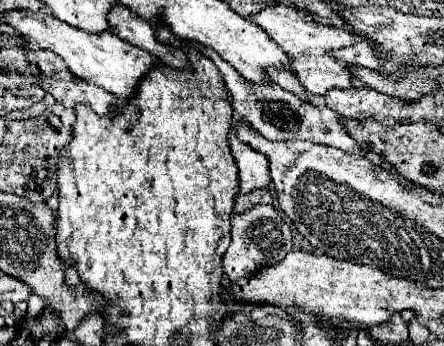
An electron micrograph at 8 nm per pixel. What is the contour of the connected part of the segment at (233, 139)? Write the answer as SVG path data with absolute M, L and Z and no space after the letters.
M235 129L229 131L229 147L233 151L233 159L239 169L239 185L245 185L245 193L253 189L263 189L269 187L271 177L269 177L269 163L267 157L253 147L247 147L237 135Z

